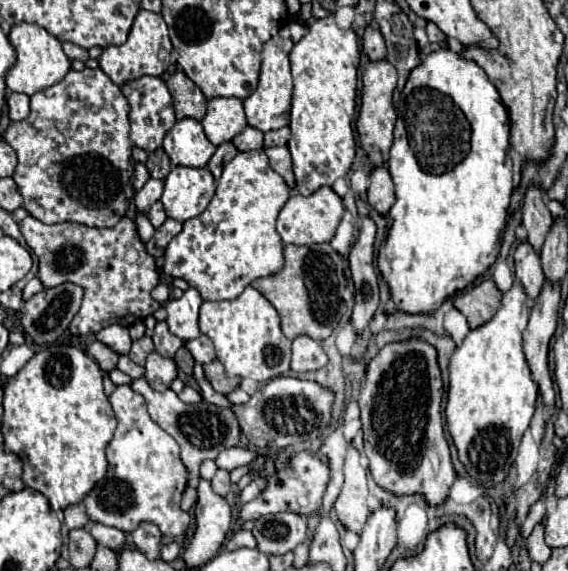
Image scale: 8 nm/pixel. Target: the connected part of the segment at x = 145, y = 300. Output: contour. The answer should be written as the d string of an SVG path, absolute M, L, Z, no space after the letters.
M26 216L20 222L20 232L40 260L38 278L44 288L54 288L62 282L74 282L84 288L82 308L70 324L72 334L96 334L112 324L132 326L160 308L150 296L152 288L160 284L160 274L138 236L134 220L124 216L114 228L88 228L74 222L48 226Z

